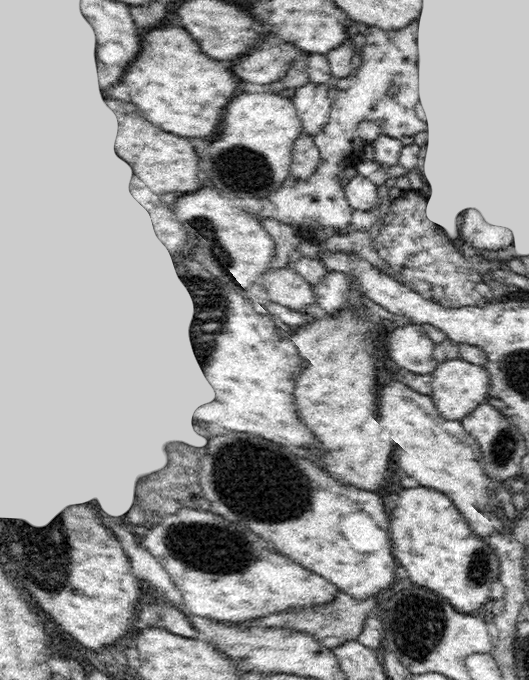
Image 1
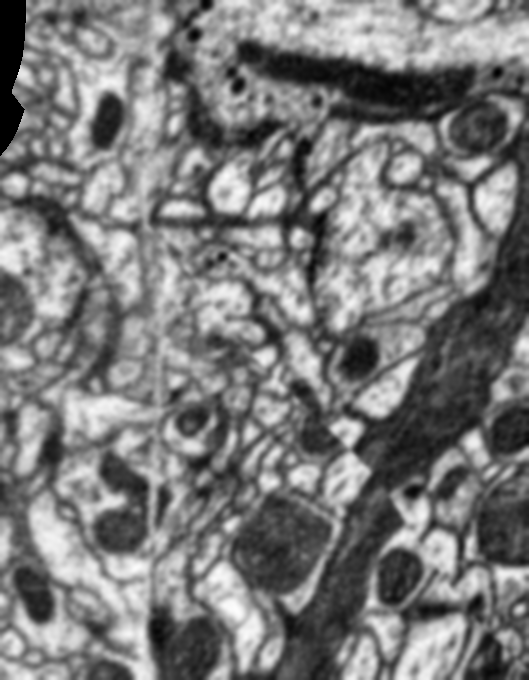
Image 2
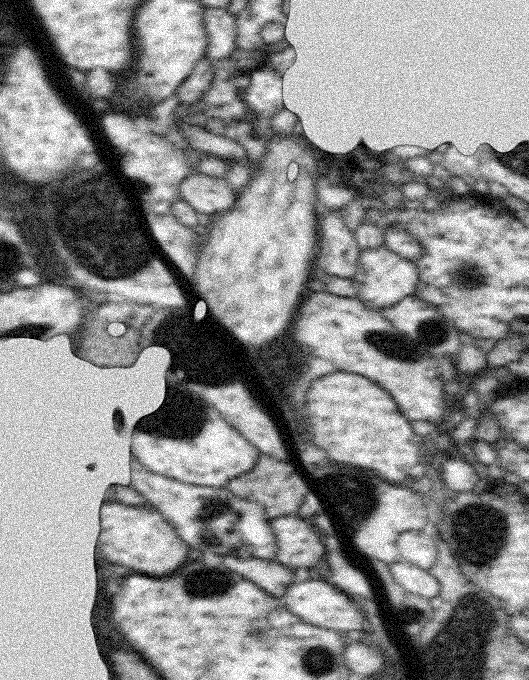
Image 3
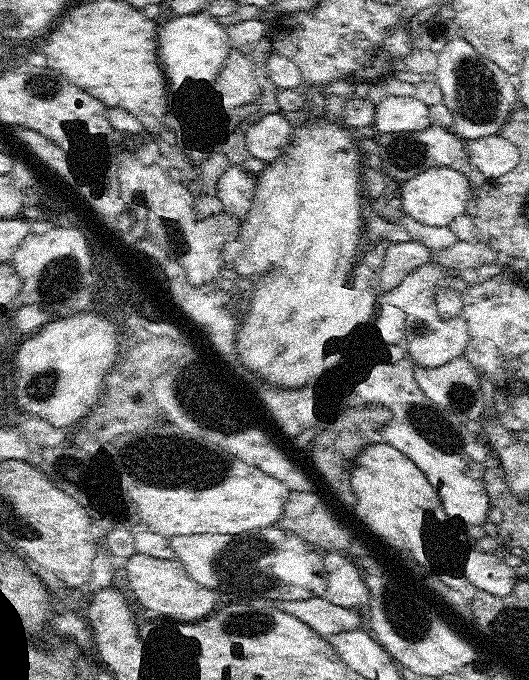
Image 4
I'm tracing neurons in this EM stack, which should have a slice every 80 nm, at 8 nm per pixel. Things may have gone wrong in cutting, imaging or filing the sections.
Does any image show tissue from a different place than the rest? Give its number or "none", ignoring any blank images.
2

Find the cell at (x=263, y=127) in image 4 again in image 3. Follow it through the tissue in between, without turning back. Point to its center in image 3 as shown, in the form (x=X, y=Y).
(x=267, y=95)

